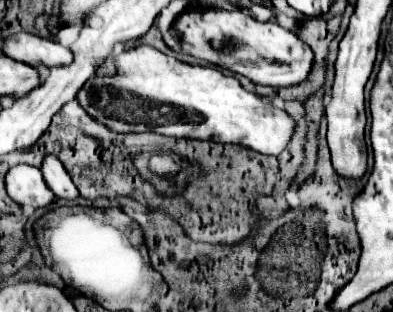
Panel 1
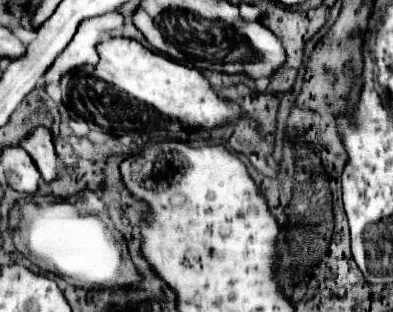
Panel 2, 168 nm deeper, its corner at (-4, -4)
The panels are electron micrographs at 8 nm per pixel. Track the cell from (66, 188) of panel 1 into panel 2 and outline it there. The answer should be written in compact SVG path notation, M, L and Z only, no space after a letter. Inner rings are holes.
M36 126L28 138L20 140L20 146L30 154L30 158L34 160L36 168L40 170L42 178L46 182L54 180L58 176L56 170L56 150L52 144L52 136L50 130L44 126Z

